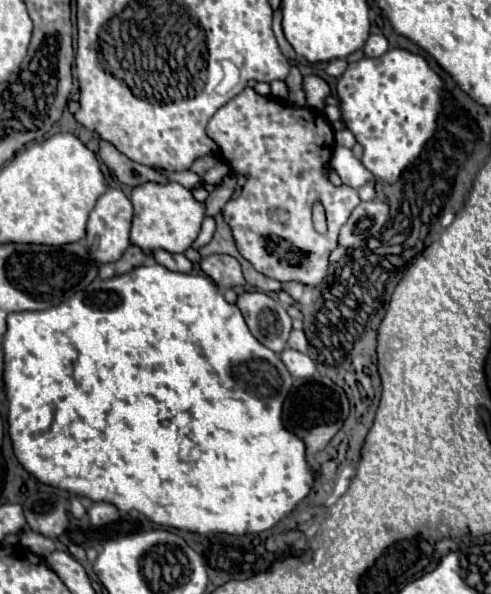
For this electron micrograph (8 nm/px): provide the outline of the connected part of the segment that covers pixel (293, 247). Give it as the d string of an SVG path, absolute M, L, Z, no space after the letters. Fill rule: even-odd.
M247 87L211 117L207 135L217 143L219 155L231 167L231 173L237 177L245 175L245 185L241 187L239 197L235 201L227 201L223 207L225 223L233 233L239 253L267 277L281 283L295 281L311 289L317 287L329 271L329 255L337 247L339 229L347 223L355 205L359 205L359 195L353 187L335 187L325 173L335 147L335 131L331 123L323 117L323 113L311 107L295 107L275 97L257 95L251 87ZM317 201L321 201L327 211L329 231L325 235L315 233L311 221L313 203Z

